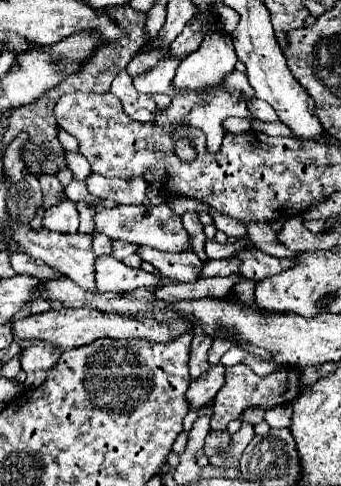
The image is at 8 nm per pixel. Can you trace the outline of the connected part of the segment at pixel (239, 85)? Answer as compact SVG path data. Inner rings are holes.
M233 70L230 75L226 76L223 87L236 99L250 101L255 95L246 74L237 70Z

